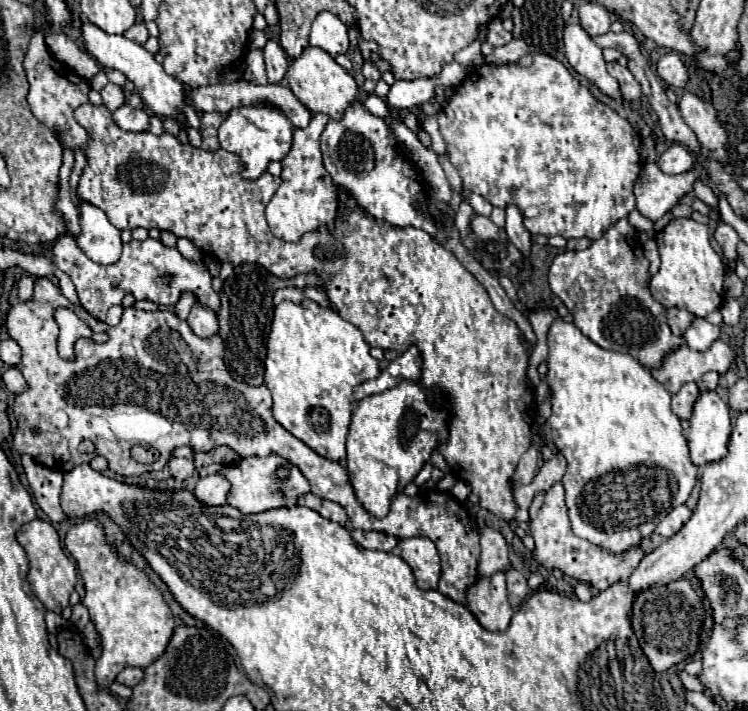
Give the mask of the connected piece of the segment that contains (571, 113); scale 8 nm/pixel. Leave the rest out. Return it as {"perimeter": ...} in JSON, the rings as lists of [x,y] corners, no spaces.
{"perimeter":[[[537,54],[533,58],[531,66],[519,66],[519,64],[503,64],[503,66],[489,66],[489,64],[481,64],[477,68],[473,68],[467,78],[463,80],[463,84],[459,84],[459,88],[453,94],[453,100],[445,106],[445,116],[439,116],[439,130],[441,136],[445,138],[447,144],[447,154],[451,150],[451,164],[459,170],[459,176],[463,180],[463,186],[475,194],[481,194],[485,200],[489,200],[493,206],[497,208],[507,208],[509,204],[515,204],[521,212],[527,206],[537,206],[541,210],[537,220],[527,220],[527,230],[535,236],[535,234],[543,234],[543,236],[563,236],[563,238],[583,238],[587,236],[589,240],[597,240],[601,238],[617,220],[627,218],[631,210],[635,210],[635,196],[633,196],[633,186],[635,180],[639,176],[641,170],[641,158],[639,158],[639,138],[633,130],[633,126],[621,118],[615,110],[611,110],[609,106],[605,106],[603,102],[599,102],[597,98],[593,98],[593,94],[583,88],[579,84],[579,80],[575,80],[571,76],[571,72],[555,58],[551,58],[549,54]]]}

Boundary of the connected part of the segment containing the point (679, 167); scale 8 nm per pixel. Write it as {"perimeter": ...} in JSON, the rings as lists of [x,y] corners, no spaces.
{"perimeter":[[[673,144],[661,154],[661,158],[657,160],[657,166],[659,170],[663,170],[663,174],[683,174],[693,168],[693,162],[695,158],[685,146]]]}

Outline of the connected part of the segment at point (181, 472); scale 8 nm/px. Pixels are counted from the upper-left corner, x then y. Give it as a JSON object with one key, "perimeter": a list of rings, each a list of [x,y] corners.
{"perimeter":[[[171,458],[169,460],[169,472],[177,482],[183,482],[185,478],[189,478],[195,472],[193,460],[189,460],[189,458]]]}

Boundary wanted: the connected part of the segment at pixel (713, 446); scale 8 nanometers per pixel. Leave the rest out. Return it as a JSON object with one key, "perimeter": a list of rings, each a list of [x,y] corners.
{"perimeter":[[[701,390],[689,424],[687,442],[693,464],[703,466],[727,454],[727,440],[731,434],[729,406],[715,390]]]}

